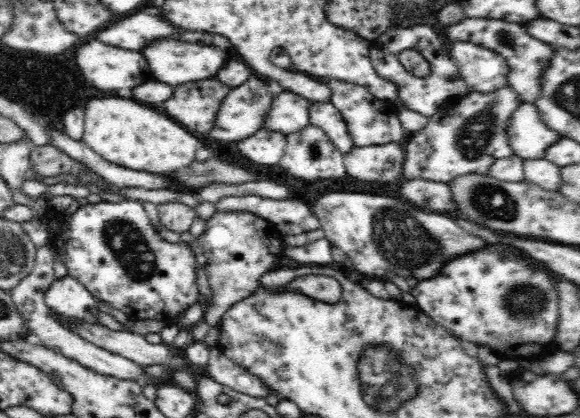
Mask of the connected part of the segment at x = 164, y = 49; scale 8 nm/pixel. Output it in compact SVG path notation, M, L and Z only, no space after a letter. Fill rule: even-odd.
M175 39L153 41L143 49L143 55L153 69L155 79L169 83L169 85L181 85L187 81L209 79L216 75L230 59L219 47L209 47L209 45L201 45L201 43L183 43L183 41L175 41Z

